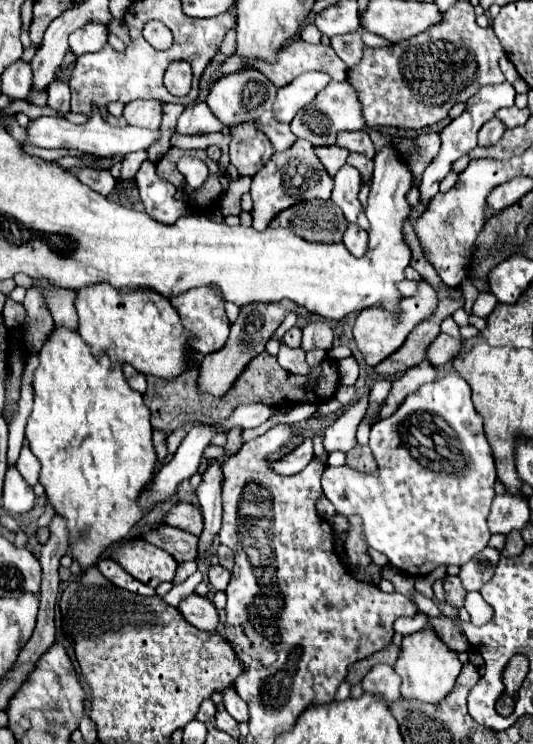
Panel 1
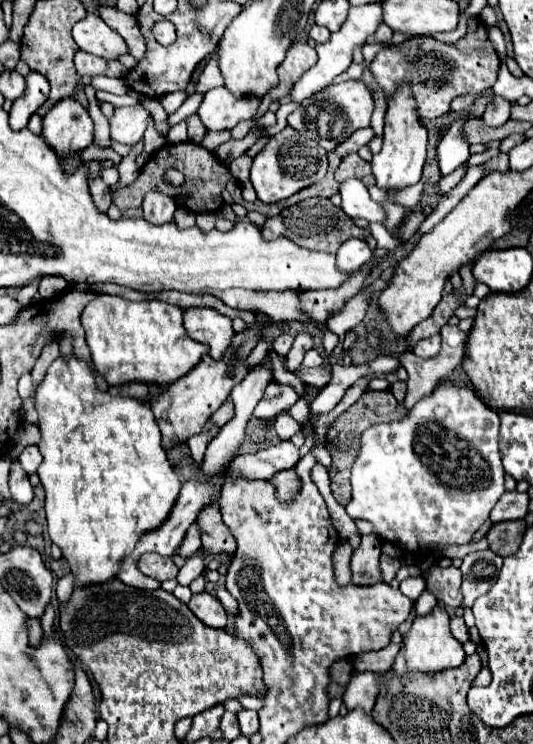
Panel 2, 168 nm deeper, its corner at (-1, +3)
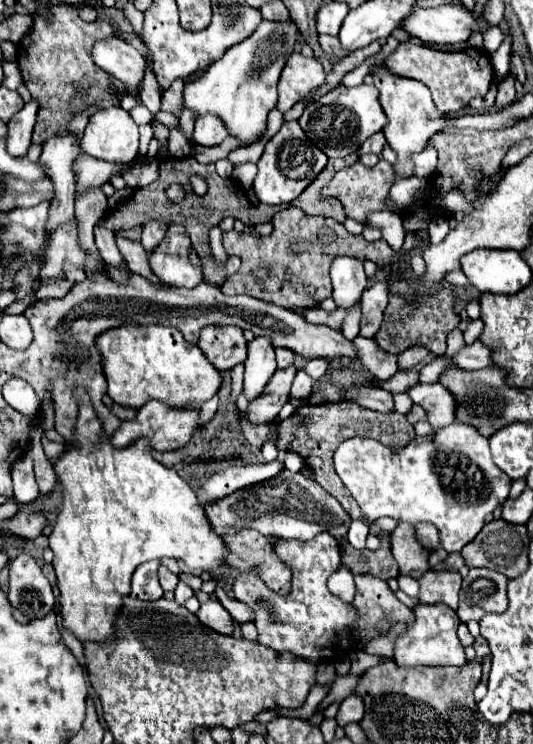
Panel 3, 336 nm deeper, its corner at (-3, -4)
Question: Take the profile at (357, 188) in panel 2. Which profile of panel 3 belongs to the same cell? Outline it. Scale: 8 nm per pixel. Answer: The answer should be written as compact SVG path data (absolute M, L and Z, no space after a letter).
M387 210L385 212L369 212L365 224L373 226L373 228L379 228L383 238L389 242L389 246L393 250L401 250L405 232L403 232L401 216L397 212L387 212Z

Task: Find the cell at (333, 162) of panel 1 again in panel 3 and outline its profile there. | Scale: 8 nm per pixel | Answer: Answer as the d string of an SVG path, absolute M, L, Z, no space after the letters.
M377 132L377 134L373 134L371 138L367 138L365 142L363 142L363 146L359 148L359 156L361 154L381 154L381 150L383 150L383 144L385 144L385 136L383 136L383 132Z

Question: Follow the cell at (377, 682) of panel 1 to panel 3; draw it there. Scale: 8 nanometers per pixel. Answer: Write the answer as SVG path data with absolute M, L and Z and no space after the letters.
M351 694L341 702L341 708L335 716L335 720L339 722L339 726L347 726L353 722L359 722L365 714L365 706L363 706L363 698L359 694Z

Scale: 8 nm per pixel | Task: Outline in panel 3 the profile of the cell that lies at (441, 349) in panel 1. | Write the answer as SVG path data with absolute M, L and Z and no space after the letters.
M413 346L413 348L405 350L405 352L399 356L399 368L401 368L401 370L411 370L411 368L415 368L417 364L421 364L427 356L429 356L429 350L427 350L425 346Z

